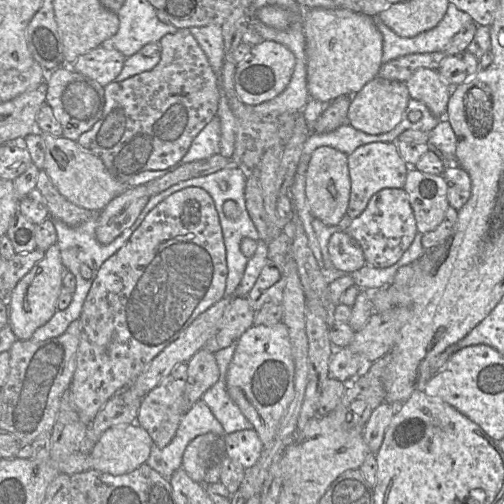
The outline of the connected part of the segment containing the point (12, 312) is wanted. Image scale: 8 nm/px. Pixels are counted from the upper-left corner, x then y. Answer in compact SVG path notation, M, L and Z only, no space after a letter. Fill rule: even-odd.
M57 244L45 251L44 257L18 282L8 305L9 325L18 340L31 340L34 332L46 324L57 308L57 300L63 288L64 266Z

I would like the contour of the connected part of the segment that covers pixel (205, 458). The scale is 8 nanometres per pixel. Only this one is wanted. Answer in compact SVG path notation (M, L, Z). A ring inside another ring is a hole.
M206 433L194 438L186 447L181 468L195 481L202 483L215 454L215 443L220 437Z

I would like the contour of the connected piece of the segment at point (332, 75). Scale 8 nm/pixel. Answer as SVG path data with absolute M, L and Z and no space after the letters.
M309 8L303 17L307 85L310 99L331 103L342 96L353 96L378 76L383 65L383 35L374 18L345 8Z

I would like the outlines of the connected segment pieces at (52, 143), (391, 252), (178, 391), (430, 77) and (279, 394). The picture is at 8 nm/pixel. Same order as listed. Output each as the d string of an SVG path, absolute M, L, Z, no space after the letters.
M41 133L41 136L45 144L44 171L59 193L76 206L101 212L129 187L114 179L102 161L80 148L76 141L48 133Z
M382 189L374 194L366 209L345 223L345 229L360 245L366 264L387 268L396 264L418 234L416 220L404 189Z
M177 364L161 383L142 399L136 424L144 428L158 448L164 448L173 439L186 411L187 364Z
M419 68L405 82L410 97L424 103L438 119L445 118L452 87L445 83L437 70Z
M252 325L236 342L227 371L229 396L252 424L264 447L268 445L280 420L295 396L295 362L286 325Z

